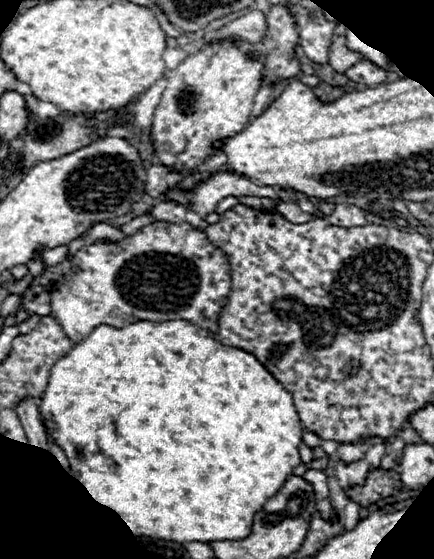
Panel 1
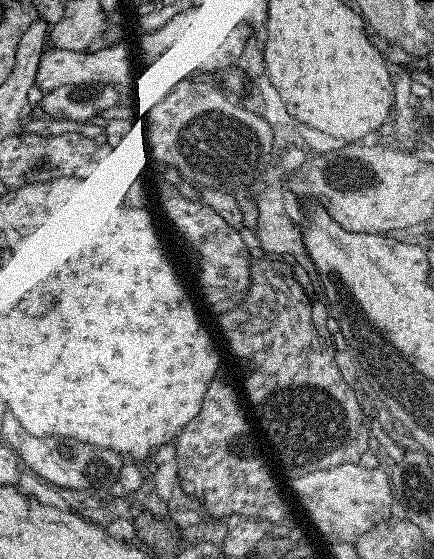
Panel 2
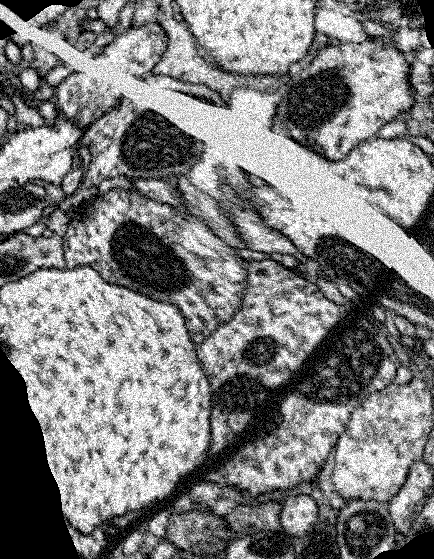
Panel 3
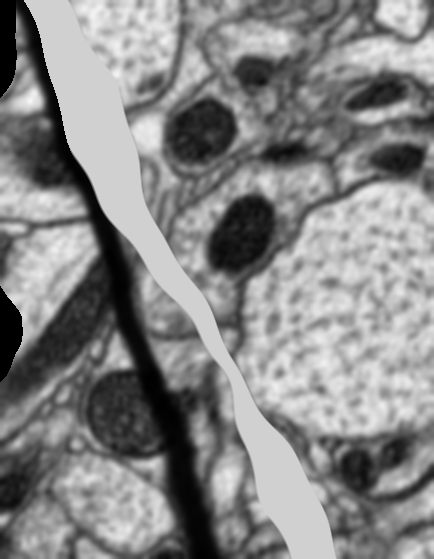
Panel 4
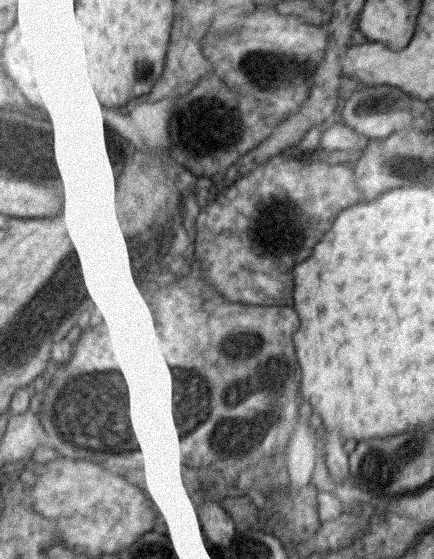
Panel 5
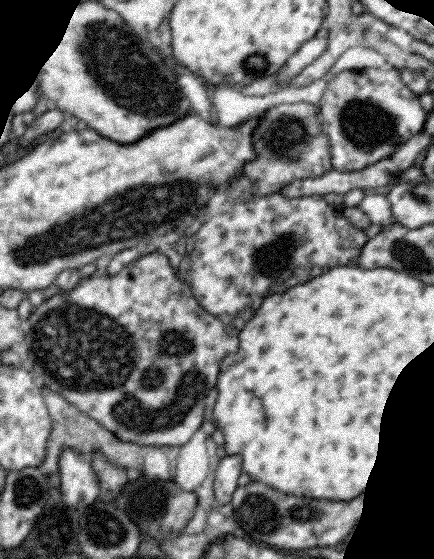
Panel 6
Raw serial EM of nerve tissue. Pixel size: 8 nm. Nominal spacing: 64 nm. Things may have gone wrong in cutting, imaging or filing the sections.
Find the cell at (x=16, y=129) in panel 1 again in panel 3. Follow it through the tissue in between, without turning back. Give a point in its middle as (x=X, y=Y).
(x=92, y=94)

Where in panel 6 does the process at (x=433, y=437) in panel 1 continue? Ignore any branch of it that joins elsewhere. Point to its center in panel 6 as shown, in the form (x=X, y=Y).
(x=79, y=486)

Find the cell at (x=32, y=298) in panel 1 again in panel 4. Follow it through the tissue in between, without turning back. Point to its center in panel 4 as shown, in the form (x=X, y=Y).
(x=327, y=149)

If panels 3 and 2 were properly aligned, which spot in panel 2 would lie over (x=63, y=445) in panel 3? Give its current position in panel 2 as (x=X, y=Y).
(x=36, y=358)

